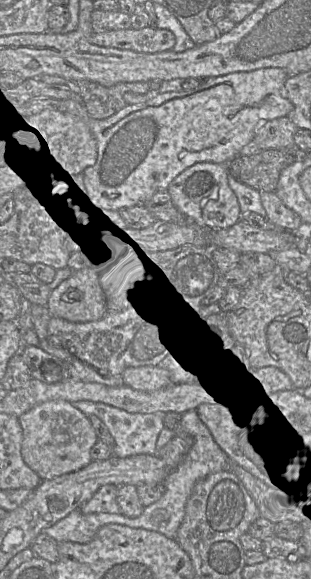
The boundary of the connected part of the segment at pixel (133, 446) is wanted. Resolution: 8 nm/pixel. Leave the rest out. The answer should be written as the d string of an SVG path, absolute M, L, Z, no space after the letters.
M77 401L74 407L86 416L99 417L114 439L113 454L118 458L125 458L139 454L156 454L157 440L160 432L165 428L165 413L131 413L109 404L93 401Z

